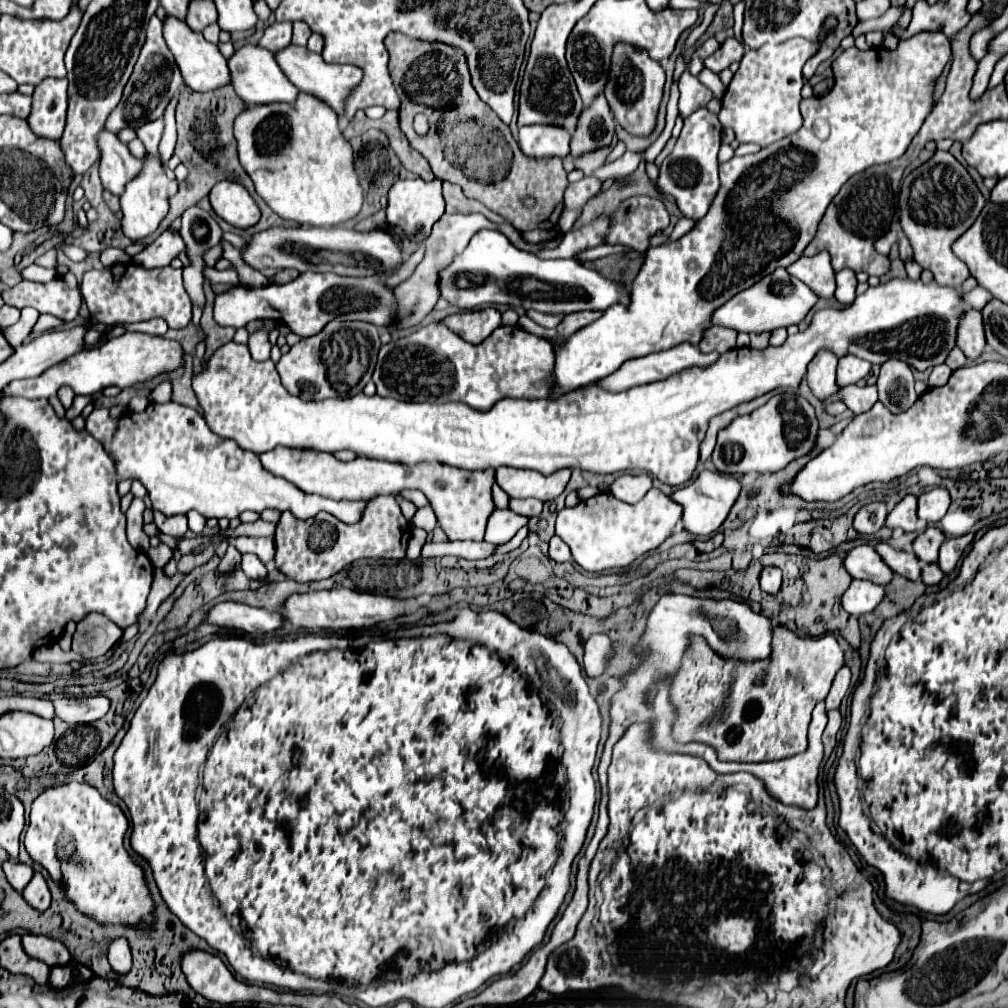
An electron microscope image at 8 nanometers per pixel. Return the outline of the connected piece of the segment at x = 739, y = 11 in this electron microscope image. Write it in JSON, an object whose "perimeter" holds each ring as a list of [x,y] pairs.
{"perimeter":[[[739,2],[736,6],[733,7],[733,15],[734,15],[734,37],[741,43],[742,40],[742,26],[744,21],[744,12],[745,12],[745,2]]]}

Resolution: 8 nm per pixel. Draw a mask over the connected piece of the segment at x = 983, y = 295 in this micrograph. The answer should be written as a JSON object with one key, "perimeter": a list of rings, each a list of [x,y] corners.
{"perimeter":[[[977,287],[971,291],[964,291],[962,294],[964,298],[964,303],[971,308],[981,311],[988,301],[993,299],[993,296],[984,288]]]}

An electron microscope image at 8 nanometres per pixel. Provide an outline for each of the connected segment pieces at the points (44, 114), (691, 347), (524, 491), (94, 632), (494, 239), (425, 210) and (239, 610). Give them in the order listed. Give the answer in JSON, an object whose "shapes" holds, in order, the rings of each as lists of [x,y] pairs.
{"shapes":[[[[42,80],[34,92],[32,116],[28,118],[30,128],[38,136],[60,138],[66,124],[68,110],[68,80]]],[[[680,344],[680,346],[674,346],[674,348],[670,348],[670,350],[654,352],[654,354],[642,356],[642,358],[632,358],[632,360],[628,360],[628,362],[624,362],[618,372],[614,372],[612,376],[604,378],[600,384],[604,384],[604,388],[616,392],[616,390],[640,386],[640,384],[646,384],[646,382],[666,380],[666,378],[670,378],[672,374],[680,374],[682,370],[688,370],[688,368],[708,368],[708,366],[714,364],[718,358],[720,358],[720,352],[704,354],[704,352],[700,352],[700,348],[698,348],[696,344],[686,344],[686,346]]],[[[498,468],[496,482],[510,498],[536,498],[540,502],[554,500],[560,496],[570,480],[570,470],[556,470],[550,476],[544,476],[536,470],[520,470],[520,468]]],[[[92,612],[84,620],[78,622],[74,632],[72,650],[82,658],[96,658],[106,654],[122,636],[122,630],[112,622],[106,620],[104,614]]],[[[480,230],[470,244],[448,266],[440,268],[440,296],[458,310],[474,310],[484,304],[532,308],[540,312],[578,312],[606,310],[614,304],[630,304],[630,286],[606,278],[598,270],[586,268],[576,260],[540,260],[518,250],[502,232]]],[[[422,178],[398,180],[388,192],[388,222],[400,226],[412,240],[426,240],[434,222],[444,214],[444,198],[442,198],[442,182],[424,182]]],[[[238,602],[216,604],[210,610],[206,622],[228,626],[228,628],[238,628],[238,630],[244,630],[256,636],[276,632],[278,628],[284,628],[288,624],[282,612],[252,608],[248,604],[238,604]]]]}

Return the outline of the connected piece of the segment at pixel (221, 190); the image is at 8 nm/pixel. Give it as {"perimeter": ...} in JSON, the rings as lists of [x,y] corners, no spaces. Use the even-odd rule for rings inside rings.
{"perimeter":[[[220,182],[210,192],[214,212],[232,226],[250,228],[260,220],[260,208],[248,190],[238,182]]]}

